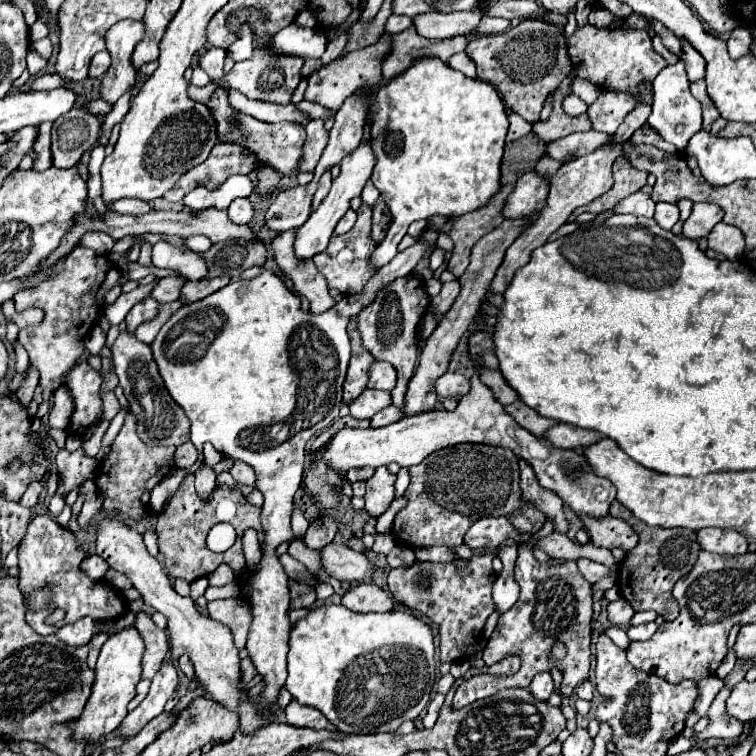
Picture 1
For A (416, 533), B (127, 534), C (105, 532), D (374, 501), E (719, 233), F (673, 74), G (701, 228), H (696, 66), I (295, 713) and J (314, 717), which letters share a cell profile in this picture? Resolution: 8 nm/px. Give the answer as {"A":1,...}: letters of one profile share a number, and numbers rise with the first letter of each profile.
{"A":1,"B":2,"C":2,"D":3,"E":4,"F":5,"G":6,"H":7,"I":8,"J":8}

